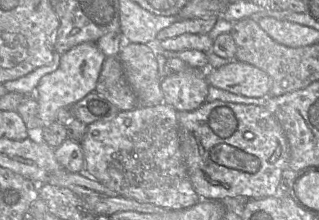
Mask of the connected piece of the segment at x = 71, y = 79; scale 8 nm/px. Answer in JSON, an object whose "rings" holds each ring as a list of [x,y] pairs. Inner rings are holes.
{"rings":[[[94,42],[79,44],[61,55],[58,69],[43,76],[34,92],[42,128],[56,122],[57,112],[60,108],[73,106],[95,90],[105,59],[106,56]]]}

